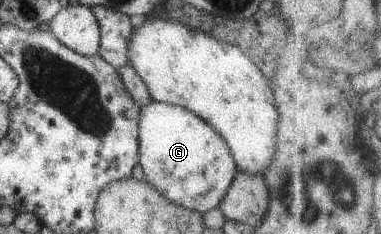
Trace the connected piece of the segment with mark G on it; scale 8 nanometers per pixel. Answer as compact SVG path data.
M151 101L139 115L139 165L147 183L173 203L207 213L218 208L238 172L231 150L204 119L177 105Z

